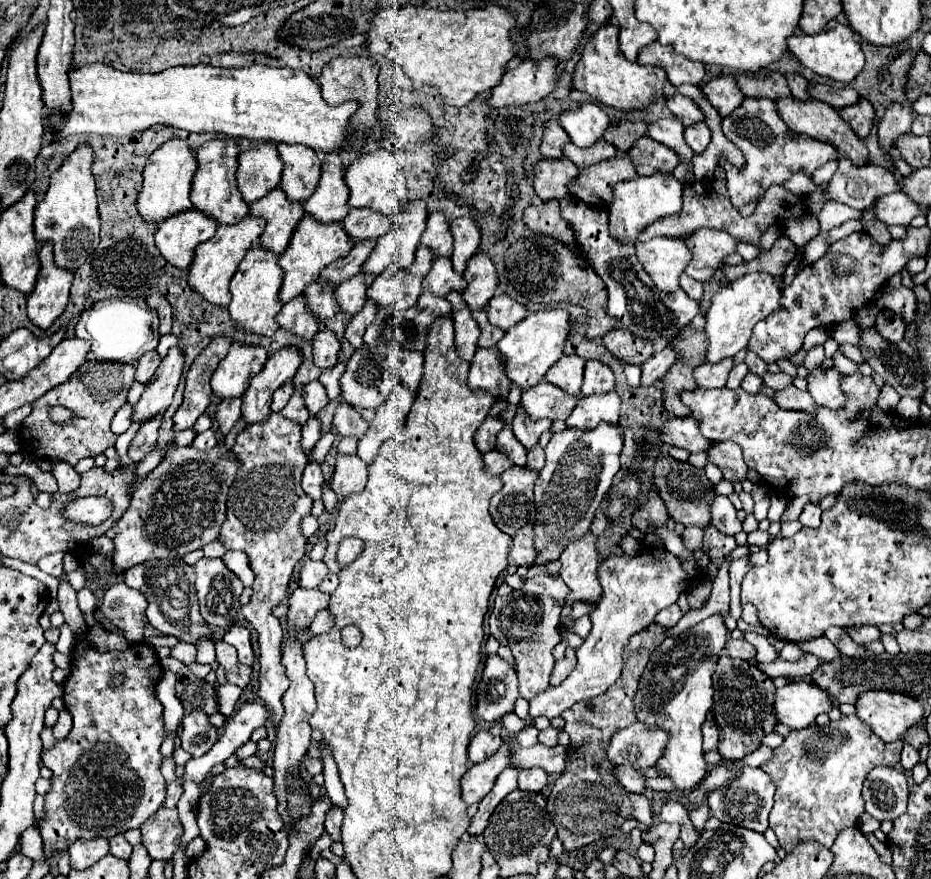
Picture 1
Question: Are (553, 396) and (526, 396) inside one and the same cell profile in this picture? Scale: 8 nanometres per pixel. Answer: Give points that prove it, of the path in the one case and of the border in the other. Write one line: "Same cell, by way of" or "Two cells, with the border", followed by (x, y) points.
Same cell, by way of (528, 398)

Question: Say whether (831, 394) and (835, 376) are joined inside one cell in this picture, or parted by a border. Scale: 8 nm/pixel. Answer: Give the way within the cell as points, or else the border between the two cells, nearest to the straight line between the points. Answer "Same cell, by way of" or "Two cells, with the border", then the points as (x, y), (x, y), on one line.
Same cell, by way of (831, 385)

